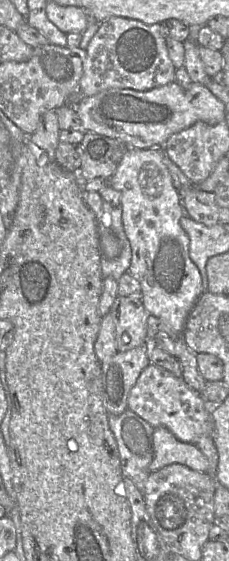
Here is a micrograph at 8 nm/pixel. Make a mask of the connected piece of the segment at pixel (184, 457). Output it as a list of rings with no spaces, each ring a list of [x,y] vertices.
[[[157,427],[153,432],[154,458],[149,466],[151,472],[177,463],[207,473],[209,461],[195,444],[178,440],[167,428]]]

